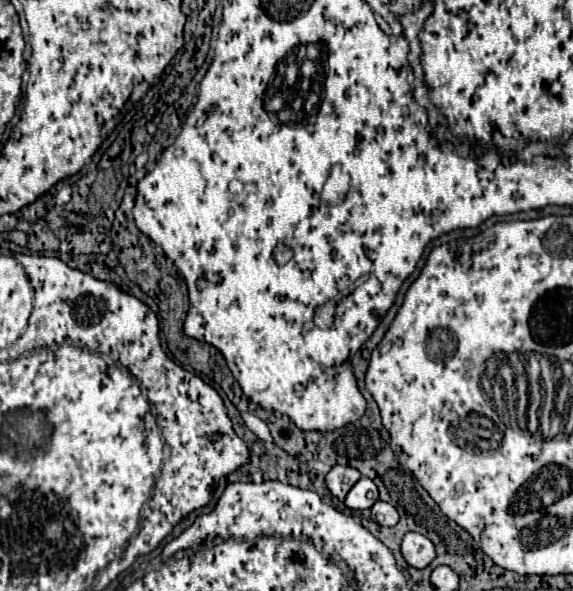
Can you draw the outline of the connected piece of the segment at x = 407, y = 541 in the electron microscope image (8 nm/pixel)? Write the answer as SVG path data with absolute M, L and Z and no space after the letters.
M405 533L401 543L401 555L415 569L423 569L435 559L435 547L421 533Z

